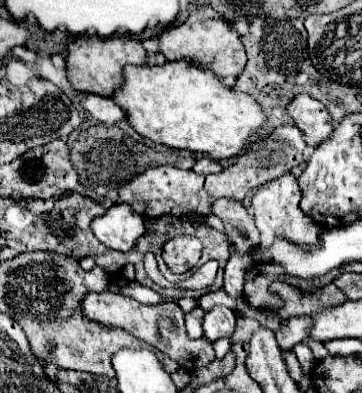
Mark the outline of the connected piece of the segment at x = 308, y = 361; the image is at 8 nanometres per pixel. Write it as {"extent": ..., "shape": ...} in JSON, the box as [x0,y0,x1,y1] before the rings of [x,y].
{"extent":[292,343,316,376],"shape":[[[298,343],[292,348],[292,350],[299,360],[303,373],[306,376],[311,375],[311,372],[316,364],[311,349],[305,343]]]}

